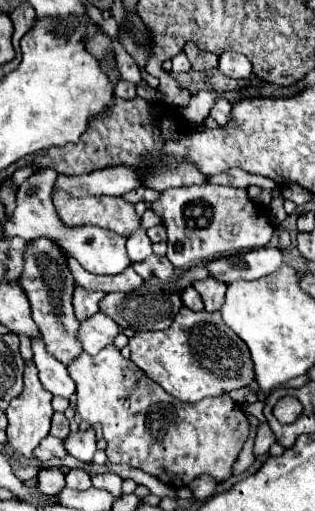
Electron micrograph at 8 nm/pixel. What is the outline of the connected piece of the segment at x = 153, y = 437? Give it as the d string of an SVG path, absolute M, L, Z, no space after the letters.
M107 345L97 355L83 351L75 361L71 361L71 365L67 363L67 371L77 383L77 415L91 427L101 427L103 439L107 441L107 463L129 463L171 487L185 487L199 475L211 475L219 483L233 477L233 465L249 439L251 423L243 407L239 407L229 395L203 399L199 403L183 403L165 393L165 389L135 367L131 359L125 359L115 345Z

